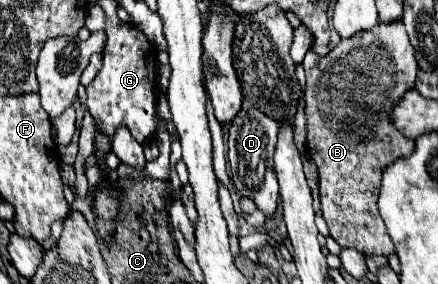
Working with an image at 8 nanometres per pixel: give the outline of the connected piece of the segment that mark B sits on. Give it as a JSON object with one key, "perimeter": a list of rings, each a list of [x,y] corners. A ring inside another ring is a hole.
{"perimeter":[[[403,21],[377,23],[375,27],[361,31],[359,35],[341,39],[339,45],[325,57],[309,51],[303,59],[303,69],[307,75],[307,153],[317,165],[321,213],[329,227],[329,233],[341,247],[353,247],[363,255],[387,257],[395,249],[377,211],[381,173],[389,163],[393,163],[401,155],[409,155],[413,149],[413,141],[395,131],[389,119],[391,107],[413,87],[417,75],[415,49],[409,43],[405,25]]]}

